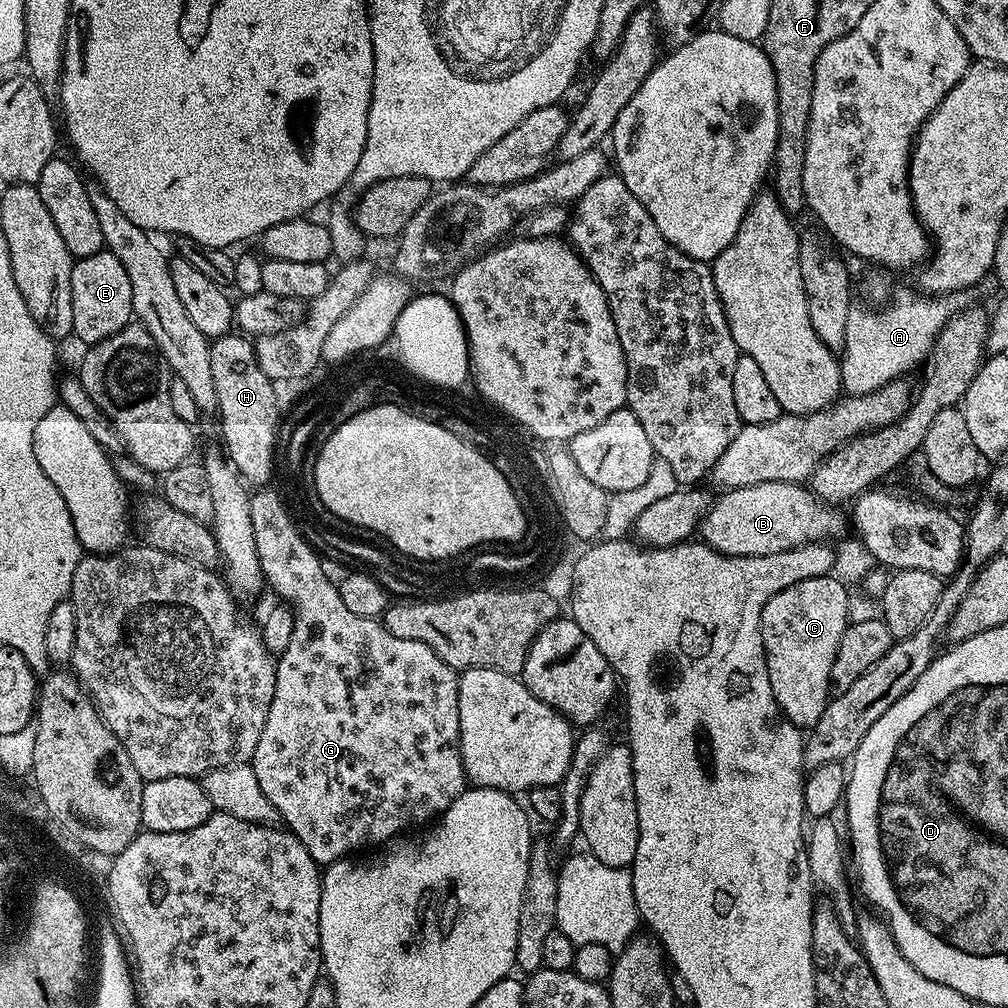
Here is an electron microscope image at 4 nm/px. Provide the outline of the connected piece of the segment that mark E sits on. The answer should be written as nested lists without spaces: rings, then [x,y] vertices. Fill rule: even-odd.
[[[107,250],[98,254],[90,254],[90,258],[76,260],[72,265],[70,274],[70,294],[74,302],[74,326],[72,336],[80,339],[84,346],[91,346],[118,334],[118,330],[125,328],[127,324],[133,323],[132,315],[132,295],[130,294],[130,277],[126,274],[126,269],[114,254]]]

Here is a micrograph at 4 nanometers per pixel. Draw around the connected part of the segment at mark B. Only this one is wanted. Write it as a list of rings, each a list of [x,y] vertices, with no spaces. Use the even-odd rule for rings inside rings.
[[[758,482],[754,486],[729,488],[721,491],[719,495],[713,499],[712,507],[708,509],[707,515],[705,515],[703,520],[700,521],[698,536],[703,543],[709,544],[714,550],[718,550],[727,556],[761,556],[762,554],[778,554],[779,552],[785,552],[786,550],[797,548],[803,544],[819,544],[824,541],[832,542],[835,541],[835,536],[843,534],[844,524],[846,528],[845,513],[843,516],[843,514],[840,513],[841,509],[839,507],[824,503],[824,501],[812,491],[811,487],[805,486],[803,483],[791,484],[790,482]]]

